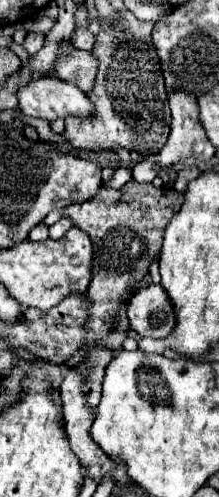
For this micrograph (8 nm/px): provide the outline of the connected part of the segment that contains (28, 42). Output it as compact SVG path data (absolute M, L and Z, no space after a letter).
M26 34L26 40L24 40L22 46L32 56L32 54L36 54L44 46L44 36L42 34Z

